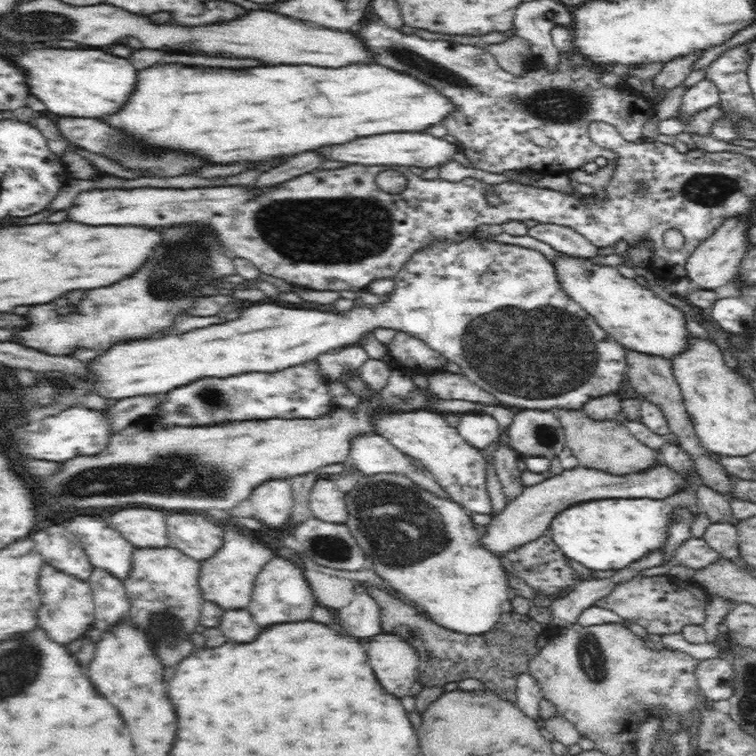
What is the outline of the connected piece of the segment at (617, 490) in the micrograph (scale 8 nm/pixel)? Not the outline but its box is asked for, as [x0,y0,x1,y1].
[478,458,700,557]

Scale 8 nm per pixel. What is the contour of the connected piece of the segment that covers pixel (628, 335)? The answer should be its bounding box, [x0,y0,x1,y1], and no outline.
[550,252,690,360]

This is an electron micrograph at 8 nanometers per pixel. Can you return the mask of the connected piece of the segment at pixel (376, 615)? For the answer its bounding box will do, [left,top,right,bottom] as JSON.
[338,583,384,642]

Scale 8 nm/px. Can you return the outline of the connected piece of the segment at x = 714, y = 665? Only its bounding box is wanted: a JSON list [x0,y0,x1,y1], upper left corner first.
[695,657,734,701]

